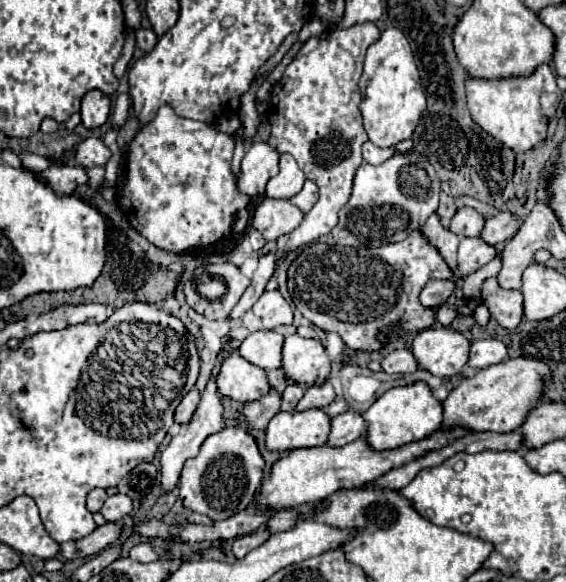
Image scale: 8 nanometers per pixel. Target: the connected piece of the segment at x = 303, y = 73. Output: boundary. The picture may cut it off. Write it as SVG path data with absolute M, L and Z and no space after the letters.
M375 23L329 29L311 37L285 69L281 81L273 85L273 97L269 103L269 145L277 147L279 153L293 155L307 179L315 181L319 187L319 201L305 215L301 225L291 231L287 251L331 233L337 225L337 211L349 201L353 175L363 163L361 145L367 141L359 109L363 101L359 79L365 63L365 51L377 43L379 37L381 29Z

